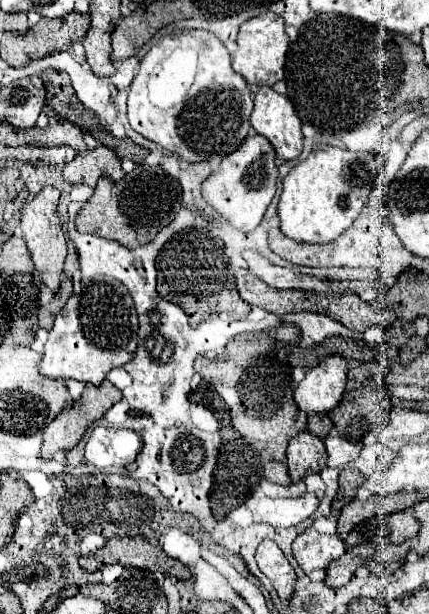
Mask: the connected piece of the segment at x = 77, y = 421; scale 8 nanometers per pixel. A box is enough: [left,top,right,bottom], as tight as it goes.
[41,381,121,457]

